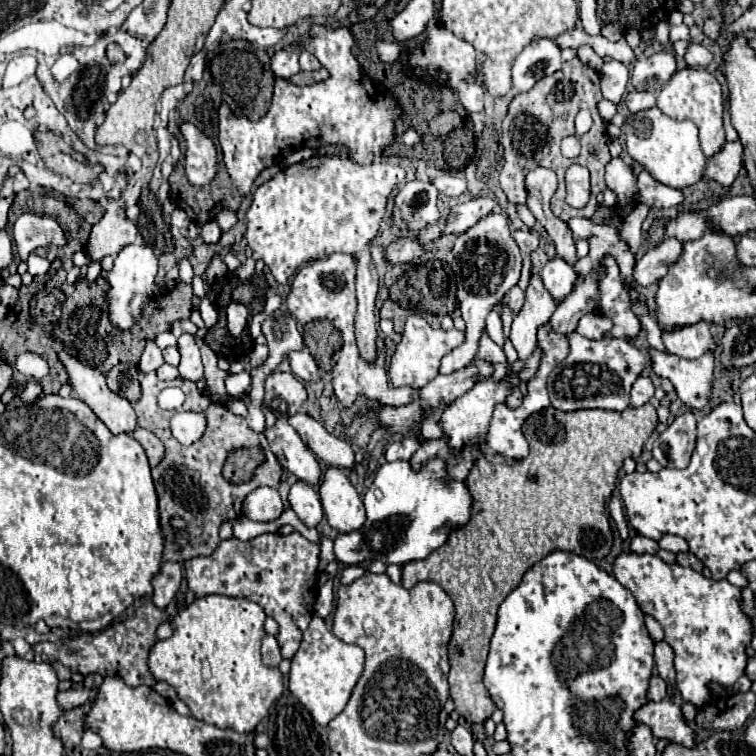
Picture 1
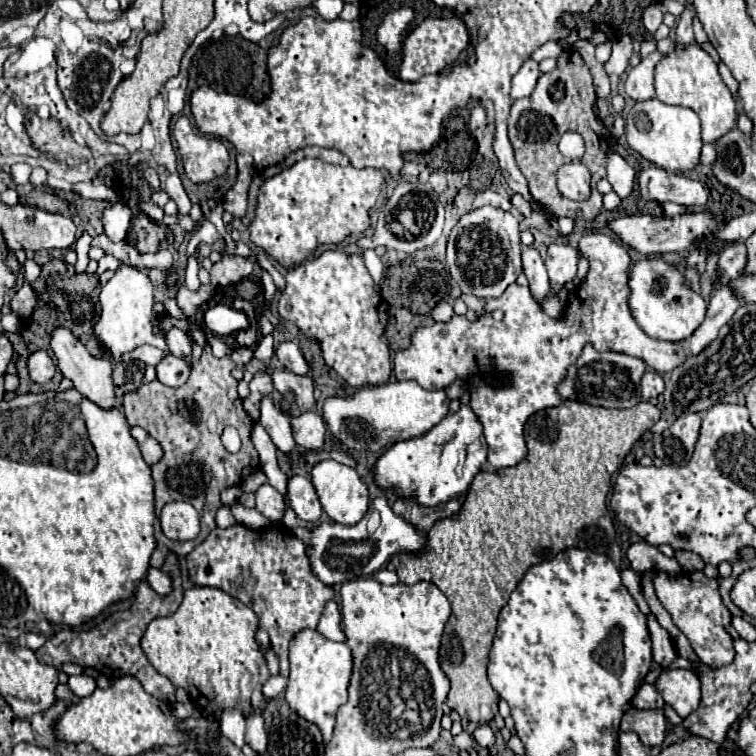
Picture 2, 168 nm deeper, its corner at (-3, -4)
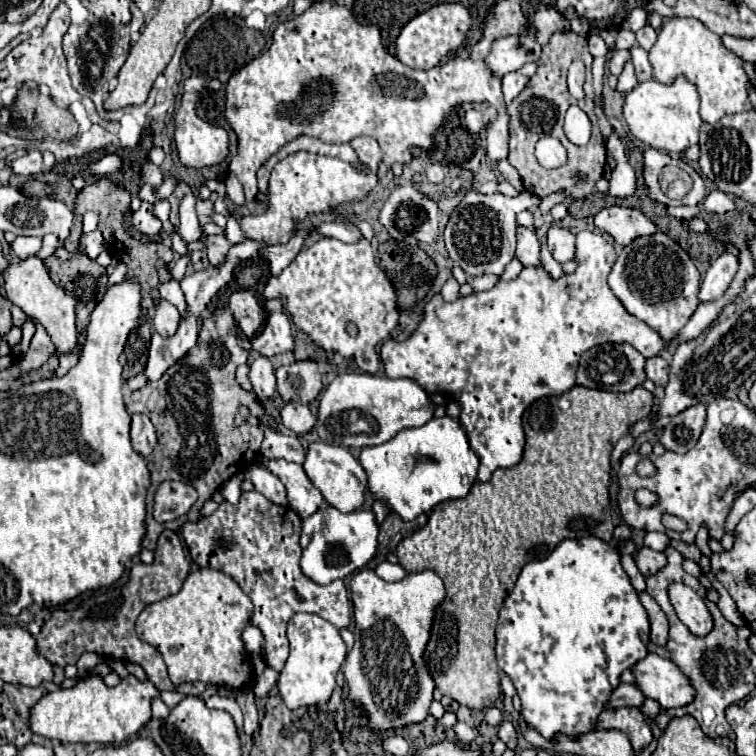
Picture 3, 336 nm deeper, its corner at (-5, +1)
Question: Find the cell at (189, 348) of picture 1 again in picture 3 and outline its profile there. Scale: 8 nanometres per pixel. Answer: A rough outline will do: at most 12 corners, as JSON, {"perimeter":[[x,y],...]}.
{"perimeter":[[167,300],[155,304],[153,326],[171,336],[179,326],[179,310]]}

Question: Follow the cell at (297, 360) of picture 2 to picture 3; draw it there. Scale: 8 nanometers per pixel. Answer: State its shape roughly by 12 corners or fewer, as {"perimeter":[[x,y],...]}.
{"perimeter":[[280,299],[265,302],[265,326],[251,340],[271,358],[293,350],[291,322]]}

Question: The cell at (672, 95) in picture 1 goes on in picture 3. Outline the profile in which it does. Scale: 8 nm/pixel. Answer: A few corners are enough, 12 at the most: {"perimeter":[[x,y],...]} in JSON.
{"perimeter":[[667,18],[649,50],[687,76],[709,124],[751,110],[745,60],[697,18]]}

